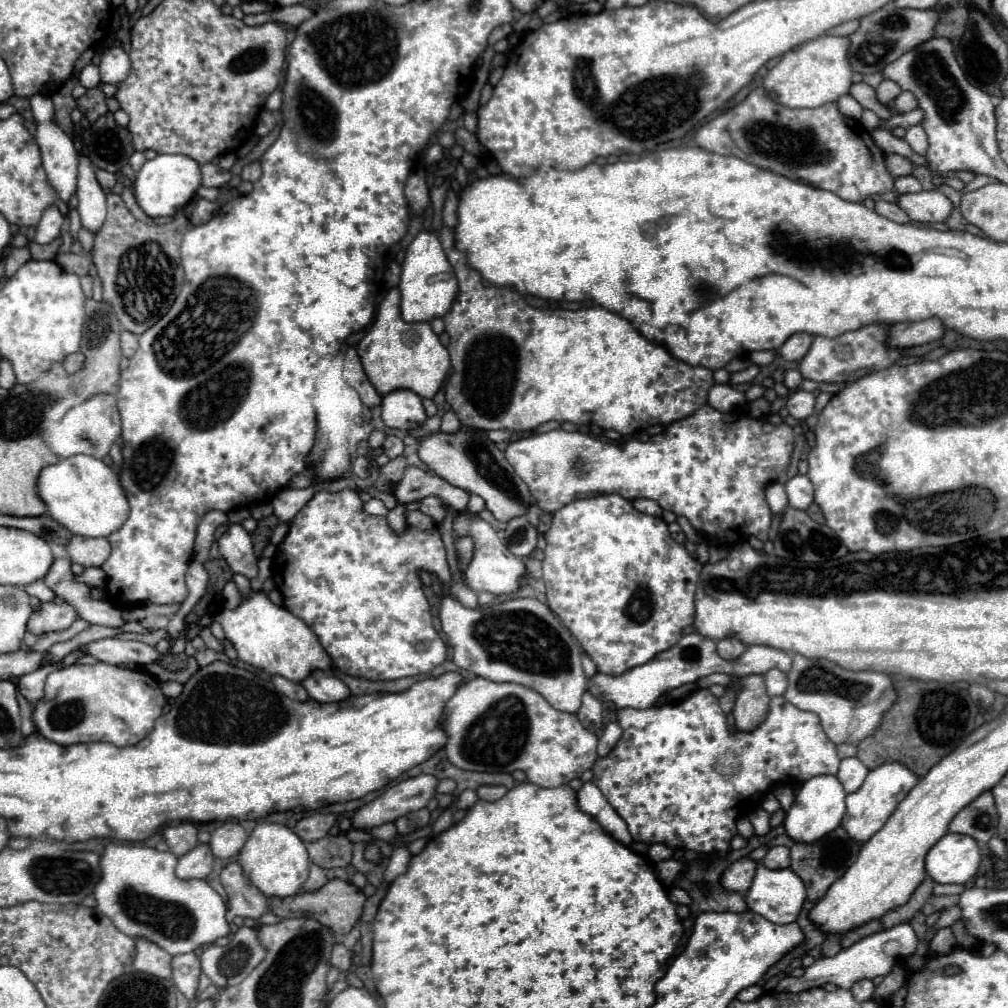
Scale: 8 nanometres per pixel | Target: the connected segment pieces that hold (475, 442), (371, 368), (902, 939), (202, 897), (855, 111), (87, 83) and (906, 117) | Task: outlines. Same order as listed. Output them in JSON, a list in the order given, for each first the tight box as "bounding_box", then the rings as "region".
[{"bounding_box":[417,426,533,522],"region":[[[463,426],[459,432],[453,434],[435,432],[425,438],[419,438],[417,454],[429,466],[429,470],[439,474],[453,486],[481,496],[487,502],[487,510],[491,510],[501,522],[507,522],[515,516],[523,516],[533,502],[527,484],[515,474],[513,466],[507,462],[505,454],[497,448],[497,444],[489,440],[487,432],[479,428]]]},{"bounding_box":[357,288,449,398],"region":[[[391,288],[387,292],[375,315],[369,332],[357,346],[369,382],[375,386],[375,390],[379,390],[379,394],[407,388],[415,390],[415,394],[419,394],[421,398],[433,398],[449,372],[449,352],[439,342],[439,336],[431,330],[431,324],[429,322],[409,324],[401,320],[397,288]]]},{"bounding_box":[776,924,917,994],"region":[[[897,924],[889,930],[871,934],[859,942],[855,942],[853,946],[841,950],[839,954],[831,956],[831,958],[821,958],[815,960],[801,977],[784,977],[777,985],[776,992],[787,992],[797,994],[815,986],[823,986],[827,982],[839,986],[839,988],[851,988],[853,982],[859,982],[863,978],[875,978],[875,976],[887,976],[891,972],[891,968],[895,966],[895,960],[899,956],[911,956],[917,948],[917,936],[911,928],[911,924]]]},{"bounding_box":[93,842,231,956],"region":[[[109,842],[99,860],[101,880],[93,890],[97,908],[123,934],[145,938],[167,950],[171,956],[193,952],[231,932],[223,898],[207,884],[207,880],[177,878],[175,864],[177,856],[171,852],[159,852],[151,846]]]},{"bounding_box":[837,94,863,120],"region":[[[845,94],[843,98],[839,98],[839,100],[837,100],[837,104],[839,104],[839,110],[841,110],[841,114],[843,114],[843,116],[855,118],[855,120],[859,120],[859,118],[861,118],[863,106],[861,106],[861,104],[851,96],[851,94]]]},{"bounding_box":[79,64,101,89],"region":[[[87,64],[87,66],[81,70],[79,80],[81,80],[81,84],[87,89],[99,86],[101,83],[99,68],[93,66],[93,64]]]},{"bounding_box":[881,108,923,130],"region":[[[915,108],[911,112],[905,112],[905,114],[899,114],[899,116],[893,116],[889,122],[881,122],[881,126],[893,130],[895,126],[903,126],[903,128],[909,128],[909,126],[915,126],[915,124],[921,124],[923,122],[923,110]]]}]

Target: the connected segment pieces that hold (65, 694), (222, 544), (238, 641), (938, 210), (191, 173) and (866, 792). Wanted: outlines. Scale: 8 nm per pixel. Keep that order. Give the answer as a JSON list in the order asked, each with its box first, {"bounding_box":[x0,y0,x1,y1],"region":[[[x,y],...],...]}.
[{"bounding_box":[33,664,167,746],"region":[[[73,664],[65,668],[57,668],[47,676],[45,696],[33,708],[33,724],[37,732],[59,746],[71,746],[77,742],[111,742],[115,746],[131,746],[143,740],[155,724],[155,718],[161,716],[167,698],[163,696],[157,682],[153,682],[147,672],[117,668],[111,664]]]},{"bounding_box":[219,524,257,578],"region":[[[229,524],[229,530],[219,538],[219,552],[231,566],[233,574],[247,578],[257,576],[257,556],[249,532],[241,524]]]},{"bounding_box":[215,580,331,682],"region":[[[265,580],[263,590],[251,594],[235,610],[223,610],[215,616],[225,630],[225,638],[235,644],[239,660],[253,668],[267,670],[269,674],[281,674],[293,682],[301,682],[307,674],[311,674],[311,670],[327,670],[331,666],[331,658],[323,654],[323,648],[311,628],[289,610],[269,600],[269,592],[273,588],[273,582]]]},{"bounding_box":[897,190,951,222],"region":[[[923,190],[917,194],[903,194],[899,196],[897,204],[909,214],[911,220],[915,222],[945,222],[951,214],[951,200],[939,192],[939,190]]]},{"bounding_box":[133,154,201,216],"region":[[[159,154],[153,160],[147,160],[143,168],[137,172],[137,180],[133,184],[133,192],[137,204],[147,216],[173,216],[179,208],[195,198],[197,188],[201,186],[201,170],[199,162],[183,154]]]},{"bounding_box":[843,762,919,842],"region":[[[885,762],[869,770],[861,788],[853,794],[847,794],[847,814],[843,818],[843,828],[857,842],[867,842],[875,832],[883,828],[887,818],[893,814],[897,804],[909,794],[909,790],[919,782],[919,778],[901,762]]]}]

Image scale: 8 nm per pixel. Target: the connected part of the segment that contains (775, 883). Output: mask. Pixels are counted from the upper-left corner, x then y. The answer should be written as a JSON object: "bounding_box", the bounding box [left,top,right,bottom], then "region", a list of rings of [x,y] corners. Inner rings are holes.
{"bounding_box":[745,864,807,924],"region":[[[763,864],[757,866],[757,874],[753,878],[753,884],[749,888],[749,892],[745,894],[747,906],[749,910],[761,914],[763,918],[767,918],[773,924],[789,924],[795,922],[803,902],[805,902],[807,894],[805,894],[805,884],[803,880],[791,870],[791,868],[783,868],[783,870],[769,870]]]}

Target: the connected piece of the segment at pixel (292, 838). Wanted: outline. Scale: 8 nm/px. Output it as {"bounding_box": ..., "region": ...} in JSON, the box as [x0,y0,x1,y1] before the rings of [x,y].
{"bounding_box":[239,822,309,898],"region":[[[259,822],[255,826],[239,852],[239,864],[251,874],[251,882],[255,882],[265,896],[285,898],[297,894],[309,876],[309,856],[303,840],[285,824],[275,822]]]}

